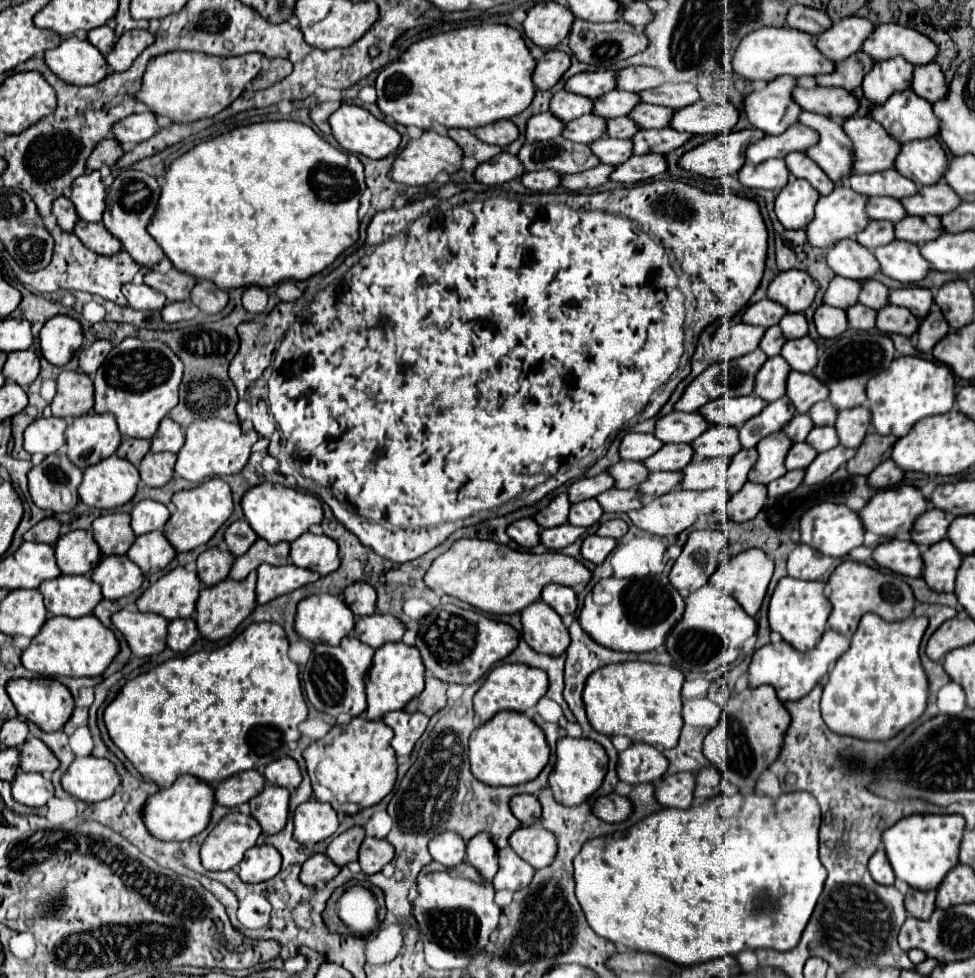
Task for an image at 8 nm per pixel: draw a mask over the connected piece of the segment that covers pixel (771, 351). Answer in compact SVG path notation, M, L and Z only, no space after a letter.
M772 326L766 330L766 334L760 342L760 348L766 352L766 356L776 356L776 354L780 354L784 342L786 342L786 338L784 338L782 330L778 326Z

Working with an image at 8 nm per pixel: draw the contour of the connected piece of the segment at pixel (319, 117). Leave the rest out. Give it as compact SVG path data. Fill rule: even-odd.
M336 100L336 102L322 102L322 104L316 104L316 106L312 108L312 112L310 112L314 124L316 124L316 126L326 134L326 136L332 134L330 124L328 124L328 118L330 118L330 114L336 112L340 106L342 106L340 100Z

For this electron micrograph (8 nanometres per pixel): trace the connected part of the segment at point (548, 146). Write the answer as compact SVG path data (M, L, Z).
M562 136L548 142L524 144L518 158L528 172L552 168L562 174L578 174L600 164L588 144L576 144Z

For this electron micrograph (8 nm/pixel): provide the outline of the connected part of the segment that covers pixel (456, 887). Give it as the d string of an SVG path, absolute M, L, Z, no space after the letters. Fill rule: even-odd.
M462 862L454 868L428 872L422 870L416 878L418 898L412 902L412 916L418 922L418 930L424 940L438 944L444 950L452 950L456 956L470 956L482 952L496 930L500 920L500 906L494 902L494 886L484 880L480 872Z

